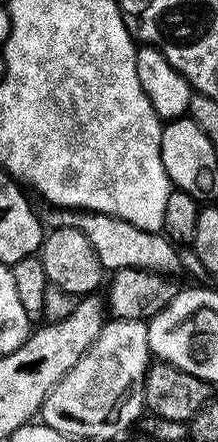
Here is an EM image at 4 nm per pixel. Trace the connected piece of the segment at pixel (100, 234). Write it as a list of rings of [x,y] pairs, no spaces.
[[[50,208],[47,211],[47,214],[44,214],[47,227],[75,227],[88,238],[88,244],[92,244],[103,271],[140,268],[141,270],[154,270],[157,274],[174,276],[182,266],[181,260],[178,259],[179,247],[157,230],[141,230],[136,228],[136,224],[128,224],[128,220],[120,220],[107,214],[75,212],[65,208]]]

